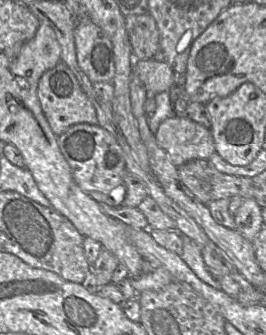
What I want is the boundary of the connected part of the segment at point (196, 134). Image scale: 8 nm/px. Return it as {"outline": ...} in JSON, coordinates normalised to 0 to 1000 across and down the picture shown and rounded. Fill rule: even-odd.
{"outline":[[[628,352],[598,373],[579,409],[665,499],[722,478],[786,475],[812,457],[793,388],[707,352]]]}

